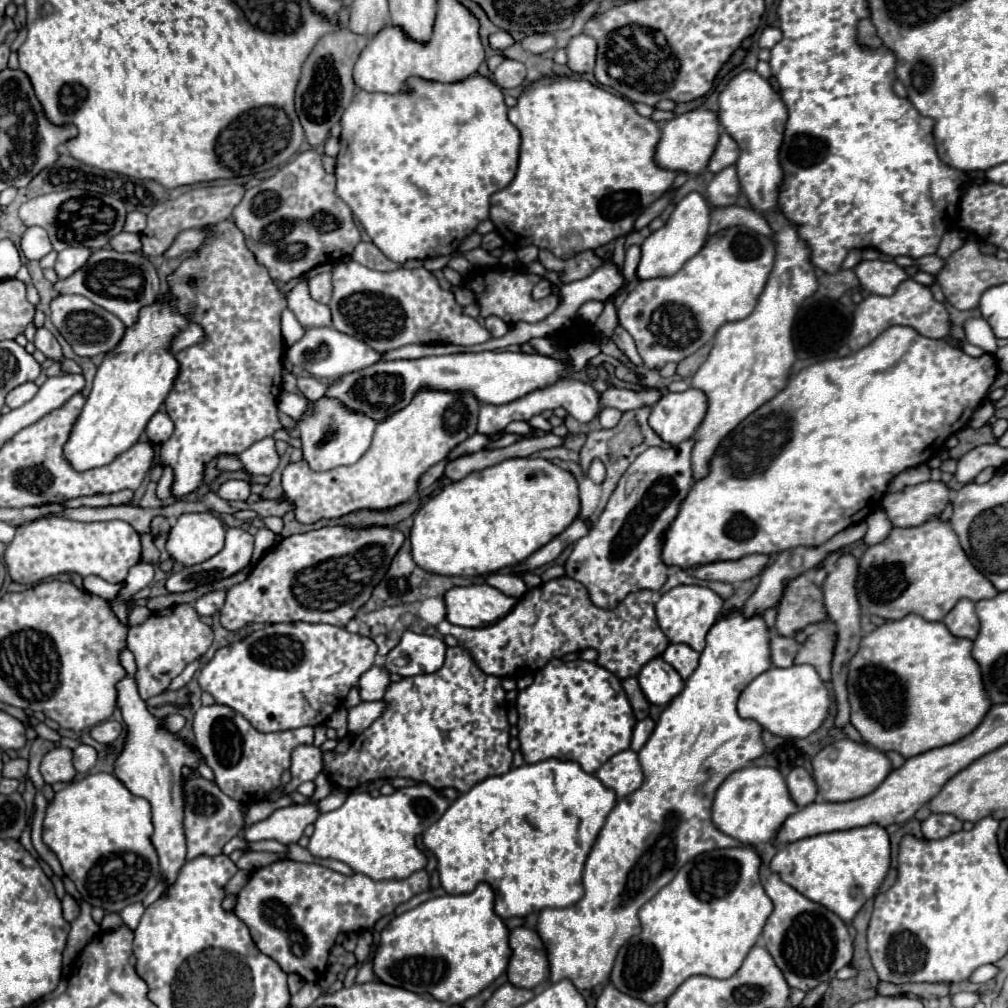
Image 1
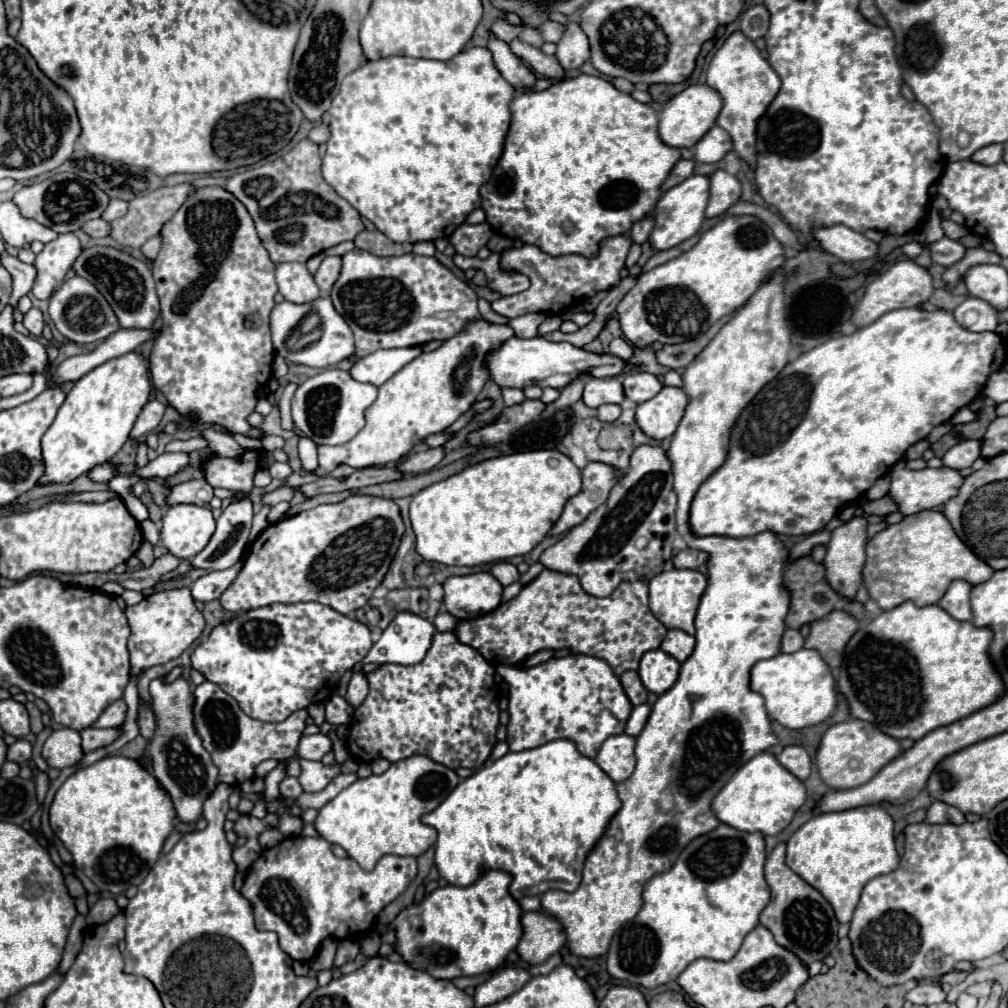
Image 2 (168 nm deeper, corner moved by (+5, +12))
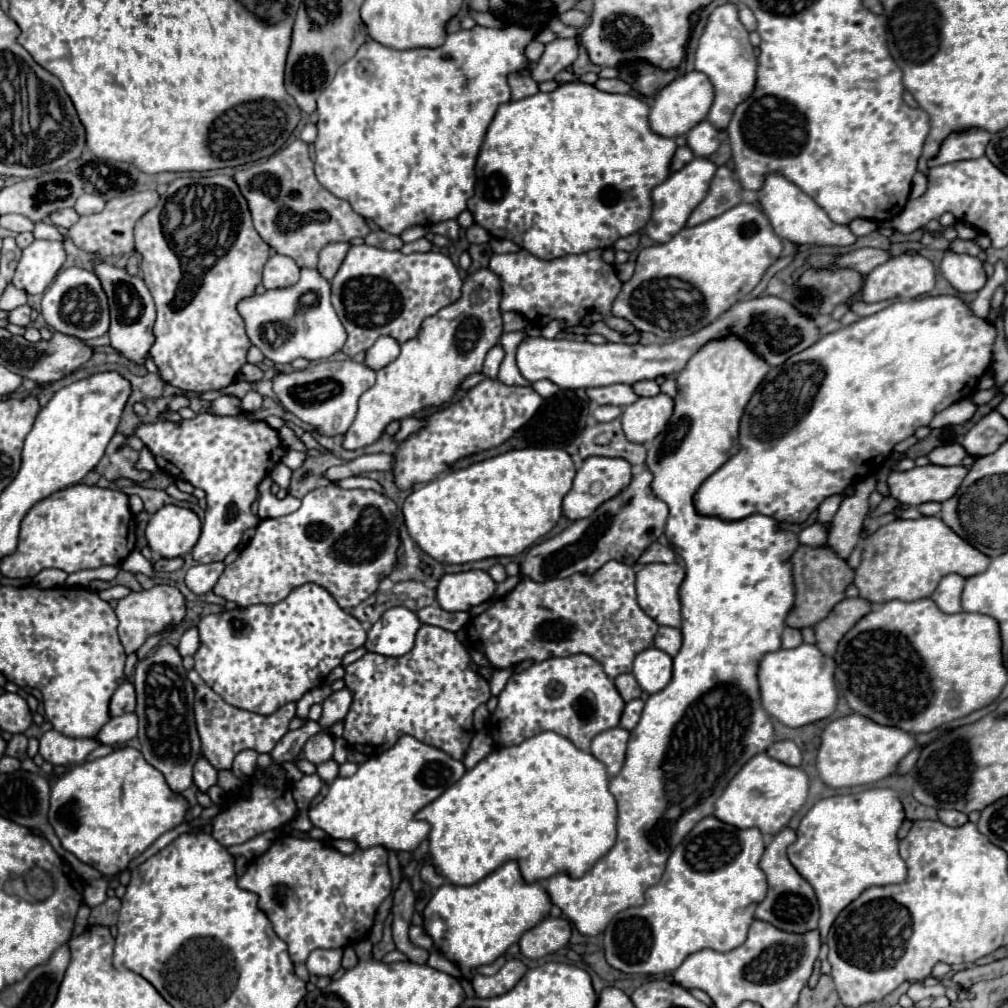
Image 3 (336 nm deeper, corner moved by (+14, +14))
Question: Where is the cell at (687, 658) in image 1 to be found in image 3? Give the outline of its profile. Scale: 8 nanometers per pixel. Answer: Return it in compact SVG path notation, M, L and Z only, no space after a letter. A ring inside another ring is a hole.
M659 627L655 637L655 647L675 657L677 651L681 649L681 631L675 627Z

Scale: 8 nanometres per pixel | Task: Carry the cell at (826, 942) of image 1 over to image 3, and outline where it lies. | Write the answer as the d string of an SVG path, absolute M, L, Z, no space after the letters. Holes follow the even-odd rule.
M785 827L781 833L775 835L773 843L767 845L763 859L761 859L761 869L767 875L767 897L757 905L755 917L761 921L767 921L783 931L791 931L791 933L805 933L811 929L817 929L817 921L819 921L819 905L817 905L817 897L813 887L797 873L797 869L791 865L791 861L787 859L787 847L797 839L797 833L789 827Z

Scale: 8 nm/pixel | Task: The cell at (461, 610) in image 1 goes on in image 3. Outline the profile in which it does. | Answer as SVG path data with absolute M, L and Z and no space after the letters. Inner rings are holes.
M485 571L443 575L437 585L437 603L445 611L469 611L495 595L497 583Z

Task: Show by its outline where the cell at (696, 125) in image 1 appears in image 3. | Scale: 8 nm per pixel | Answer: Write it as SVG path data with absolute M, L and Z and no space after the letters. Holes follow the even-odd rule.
M699 71L685 73L683 77L677 77L675 81L671 81L665 89L661 89L655 95L655 103L649 113L651 129L663 137L685 135L689 129L693 129L693 125L701 123L707 117L711 103L713 103L713 85L709 77Z

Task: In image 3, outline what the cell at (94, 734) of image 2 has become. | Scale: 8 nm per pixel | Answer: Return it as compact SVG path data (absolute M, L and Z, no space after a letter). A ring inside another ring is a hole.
M125 713L121 717L113 717L97 735L97 739L103 745L113 745L113 743L127 743L137 735L137 715L135 713Z

